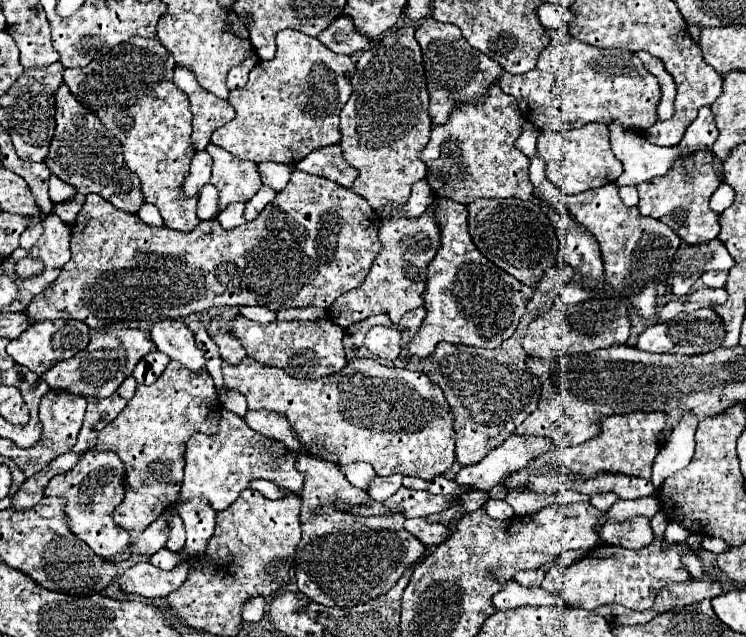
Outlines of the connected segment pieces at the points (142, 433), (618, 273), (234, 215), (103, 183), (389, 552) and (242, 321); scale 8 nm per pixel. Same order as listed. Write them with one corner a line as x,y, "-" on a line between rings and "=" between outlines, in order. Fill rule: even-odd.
171,361
153,385
139,385
133,399
127,403
127,407
107,427
99,431
95,449
115,451
117,455
121,455
121,461
127,467
125,499
115,509
115,523
123,527
131,535
131,539
137,539
167,507
175,503
175,499
179,499
187,441
193,433
217,435
221,411
223,407
221,407
221,401
219,401
219,395
217,395
217,389
215,389
215,383
209,371
203,369
201,373
193,373
181,363
=
539,155
531,157
529,179
533,183
533,195
549,201
553,207
557,207
557,211
571,213
577,223
581,223
595,235
603,253
605,277
611,287
617,289
619,295
631,303
633,313
645,319
653,317
653,313
657,311
653,305
657,305
659,291
667,283
673,255
679,249
681,239
665,223
641,215
637,207
627,207
621,201
615,183
569,197
545,177
545,161
539,159
=
231,203
231,207
227,207
219,217
217,221
221,223
221,227
225,231
231,231
239,225
245,223
245,217
243,217
243,209
245,209
245,203
=
63,83
57,89
57,115
55,115
57,129
51,139
49,153
45,157
45,165
61,181
75,187
77,193
75,193
75,197
71,197
63,203
57,203
53,213
63,223
71,225
83,207
85,197
89,193
97,193
105,201
109,201
113,207
119,207
119,211
135,215
141,209
141,205
145,203
143,191
141,191
141,181
125,165
121,143
111,135
111,131
99,121
99,117
95,113
93,115
85,115
85,113
87,113
85,107
71,95
69,87
=
299,453
297,467
305,475
305,487
299,493
303,501
303,539
295,551
299,593
325,607
353,607
387,593
401,579
405,569
417,563
427,551
419,543
419,539
403,531
405,517
357,517
337,511
333,507
333,501
343,497
347,497
345,501
357,501
357,497
367,497
367,493
345,485
347,479
343,479
343,473
335,463
311,457
307,453
-
355,523
363,527
351,527
=
235,317
229,321
229,333
235,335
245,347
247,355
259,363
281,367
287,375
295,379
321,379
341,371
347,365
347,357
343,351
343,329
335,327
329,319
321,321
271,321
269,325
261,325
249,321
245,317

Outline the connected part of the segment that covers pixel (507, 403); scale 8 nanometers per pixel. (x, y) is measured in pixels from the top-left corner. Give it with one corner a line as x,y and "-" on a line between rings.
567,263
551,265
545,271
539,287
535,289
535,295
527,303
527,313
521,317
515,335
497,349
477,349
477,347
453,345
453,343
441,341
437,343
429,359
415,359
415,355
407,347
403,347
403,359
395,359
391,363
379,359
381,363
391,367
423,371
425,375
429,375
433,383
437,383
443,389
451,405
451,413
455,415
455,433
457,433
455,453
461,465
479,463
491,449
499,447
507,439
507,435
511,435
515,427
521,425
521,421
537,407
539,395
541,395
541,383
537,377
533,377
527,371
525,361
529,355
523,351
521,339
525,335
527,325
533,319
537,319
541,313
549,311
561,287
567,281
571,281
573,275
575,275
575,269

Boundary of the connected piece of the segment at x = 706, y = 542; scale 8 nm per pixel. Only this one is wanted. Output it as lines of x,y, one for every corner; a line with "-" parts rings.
705,537
703,539
703,549
719,555
719,553
725,553
729,551
729,545
723,541
723,539
713,539
713,537

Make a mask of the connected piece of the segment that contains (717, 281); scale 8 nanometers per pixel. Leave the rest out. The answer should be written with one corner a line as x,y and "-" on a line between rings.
707,271
707,273
701,275
701,281
711,289
723,287
725,281
727,281
727,271

